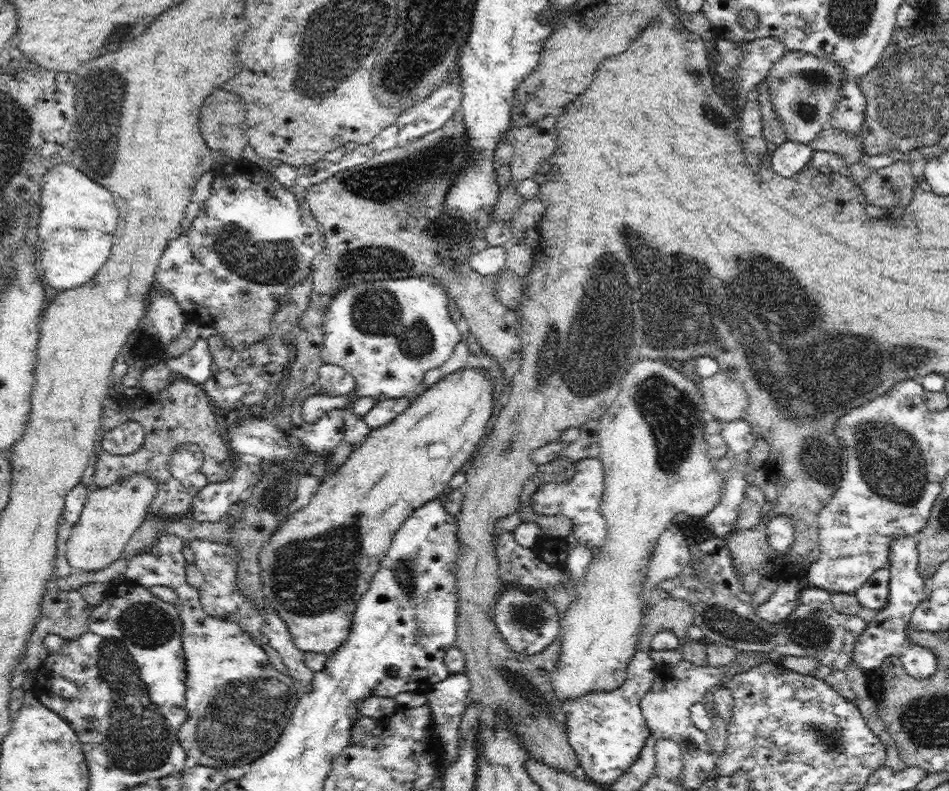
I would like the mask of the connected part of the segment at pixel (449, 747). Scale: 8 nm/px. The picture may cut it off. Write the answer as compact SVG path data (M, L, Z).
M465 672L454 673L433 685L425 694L433 719L437 725L439 748L446 757L448 768L457 757L460 721L467 706L471 684Z

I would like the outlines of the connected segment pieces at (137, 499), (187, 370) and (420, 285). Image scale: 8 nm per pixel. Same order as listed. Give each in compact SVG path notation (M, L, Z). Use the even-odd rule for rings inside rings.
M144 473L121 477L119 481L104 488L93 487L78 522L71 527L70 536L66 540L65 558L72 570L98 571L116 563L123 555L132 534L150 515L149 506L157 490L156 479Z
M198 338L190 351L177 358L166 359L165 363L174 376L189 379L197 385L204 384L208 372L206 340Z
M416 277L362 281L344 287L340 294L334 295L332 304L328 306L328 314L324 320L324 342L321 358L324 364L337 365L355 378L355 388L351 394L339 397L327 395L325 392L308 396L300 404L302 418L309 424L318 422L325 413L332 409L346 409L353 398L368 396L376 402L389 398L418 396L426 372L432 368L443 366L461 346L462 335L452 321L449 312L450 296L447 291L434 283L430 277Z

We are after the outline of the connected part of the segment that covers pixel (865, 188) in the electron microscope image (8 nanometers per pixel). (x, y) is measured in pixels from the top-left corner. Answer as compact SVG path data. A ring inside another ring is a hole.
M896 160L887 167L871 170L860 188L867 204L879 207L906 207L912 200L918 182L910 172L913 163Z

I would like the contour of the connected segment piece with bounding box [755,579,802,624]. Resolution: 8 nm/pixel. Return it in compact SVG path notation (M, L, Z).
M798 579L777 582L778 588L768 601L755 608L756 615L771 624L781 623L796 610L799 592L802 590Z

